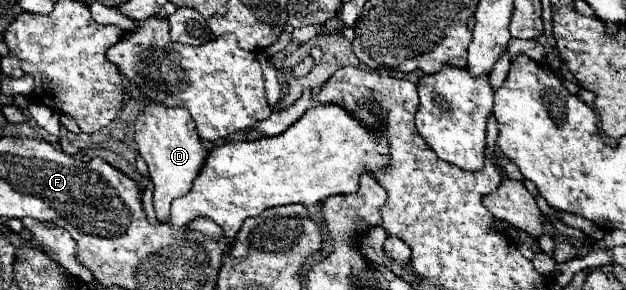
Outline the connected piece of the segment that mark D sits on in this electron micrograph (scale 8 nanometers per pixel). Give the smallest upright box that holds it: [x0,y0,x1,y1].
[136,102,208,222]

